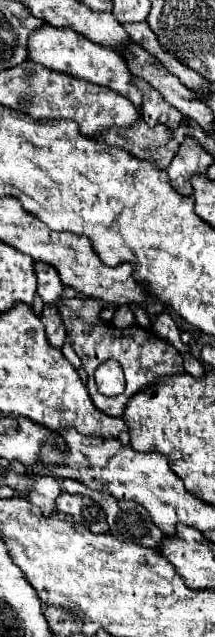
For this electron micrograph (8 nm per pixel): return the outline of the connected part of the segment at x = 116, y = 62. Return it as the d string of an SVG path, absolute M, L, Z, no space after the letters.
M44 23L28 39L28 59L44 65L46 69L70 73L76 79L84 79L94 85L108 87L108 89L128 97L136 107L140 107L140 103L142 103L142 93L138 87L132 85L132 81L130 81L132 75L130 75L128 67L124 65L124 59L116 51L104 49L104 45L92 45L92 41L88 41L86 37L80 37L74 29L56 29L54 25Z

